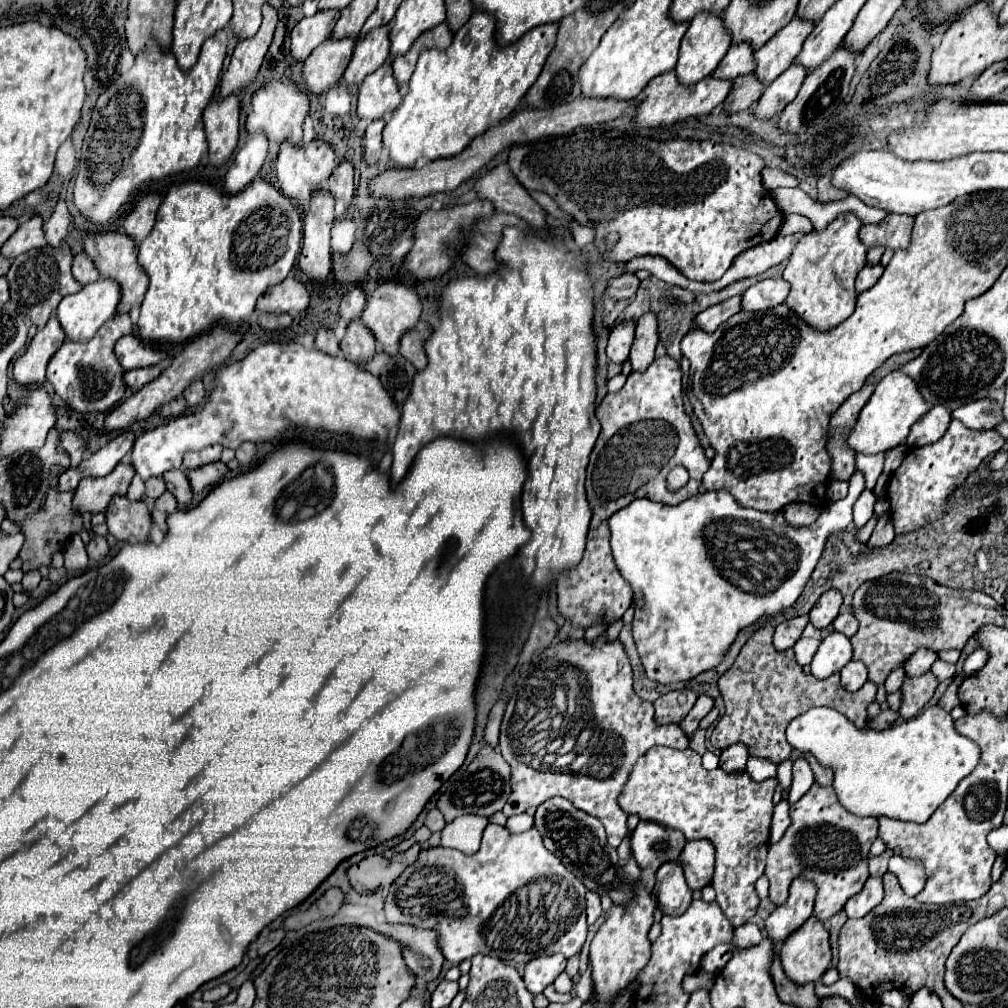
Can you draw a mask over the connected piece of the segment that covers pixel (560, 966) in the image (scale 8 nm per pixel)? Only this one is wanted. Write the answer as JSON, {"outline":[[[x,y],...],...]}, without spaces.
{"outline":[[[562,953],[550,955],[550,957],[538,957],[526,963],[524,971],[524,983],[530,993],[542,993],[546,985],[550,985],[566,967],[566,957]]]}

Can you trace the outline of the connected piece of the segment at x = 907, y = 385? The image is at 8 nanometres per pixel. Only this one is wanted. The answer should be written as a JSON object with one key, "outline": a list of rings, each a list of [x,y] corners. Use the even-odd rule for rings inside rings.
{"outline":[[[892,371],[890,375],[886,375],[874,389],[872,397],[868,399],[868,403],[864,405],[864,409],[860,411],[854,427],[850,429],[848,437],[846,437],[846,445],[858,455],[876,455],[882,451],[888,451],[900,443],[906,441],[910,427],[928,411],[928,405],[924,403],[922,395],[916,389],[916,383],[904,375],[902,371]]]}

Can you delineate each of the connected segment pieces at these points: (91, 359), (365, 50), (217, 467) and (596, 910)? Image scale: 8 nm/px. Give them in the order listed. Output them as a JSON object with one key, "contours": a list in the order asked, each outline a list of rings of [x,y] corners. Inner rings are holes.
{"contours":[[[[126,313],[116,315],[106,321],[90,341],[74,343],[66,339],[64,345],[52,355],[46,369],[46,379],[52,383],[54,391],[78,413],[110,411],[124,395],[126,385],[122,381],[122,367],[114,355],[114,343],[126,333],[132,333],[130,317]]],[[[378,27],[370,31],[356,47],[350,65],[346,67],[344,73],[344,83],[346,85],[360,85],[370,73],[374,73],[382,63],[386,61],[390,53],[390,41],[388,41],[388,31],[390,27]]],[[[216,461],[212,465],[198,467],[196,471],[190,471],[186,475],[190,479],[190,485],[192,485],[194,493],[202,493],[202,491],[218,485],[228,475],[228,467],[222,461]]],[[[588,891],[588,895],[586,895],[586,909],[588,909],[588,925],[592,925],[602,915],[600,897],[596,893],[592,893],[592,891]]]]}

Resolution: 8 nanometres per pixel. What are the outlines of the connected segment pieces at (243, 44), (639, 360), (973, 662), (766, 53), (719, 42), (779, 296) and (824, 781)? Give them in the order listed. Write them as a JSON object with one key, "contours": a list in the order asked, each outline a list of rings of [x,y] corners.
{"contours":[[[[270,5],[262,7],[262,15],[264,19],[258,33],[252,39],[240,41],[236,45],[230,67],[220,81],[220,97],[230,97],[240,93],[244,87],[248,87],[256,79],[264,61],[264,55],[272,43],[274,27],[278,23],[278,15]]],[[[646,313],[636,321],[636,339],[632,343],[632,351],[628,357],[628,361],[632,363],[632,371],[648,369],[654,361],[654,349],[658,343],[656,327],[658,323],[652,313]]],[[[976,649],[972,651],[966,659],[964,659],[964,665],[962,665],[962,677],[968,677],[972,673],[976,673],[988,659],[988,653],[984,649]]],[[[794,17],[782,31],[774,35],[774,39],[770,39],[754,53],[756,69],[752,75],[764,83],[764,87],[778,79],[778,75],[790,67],[794,55],[798,55],[804,39],[812,33],[812,27],[814,25]]],[[[700,13],[690,21],[688,31],[682,37],[682,45],[680,45],[680,55],[678,55],[678,63],[676,63],[676,77],[682,85],[694,85],[702,79],[706,79],[722,61],[722,57],[726,55],[726,51],[730,49],[730,35],[726,35],[724,25],[722,25],[722,17],[716,15],[708,15],[708,13]]],[[[764,279],[742,293],[740,311],[766,311],[774,305],[780,305],[790,291],[790,285],[784,279]]],[[[814,761],[814,763],[810,763],[810,765],[812,765],[812,771],[814,771],[814,779],[816,779],[820,785],[832,785],[834,775],[832,775],[830,767],[822,767],[818,761]]]]}

